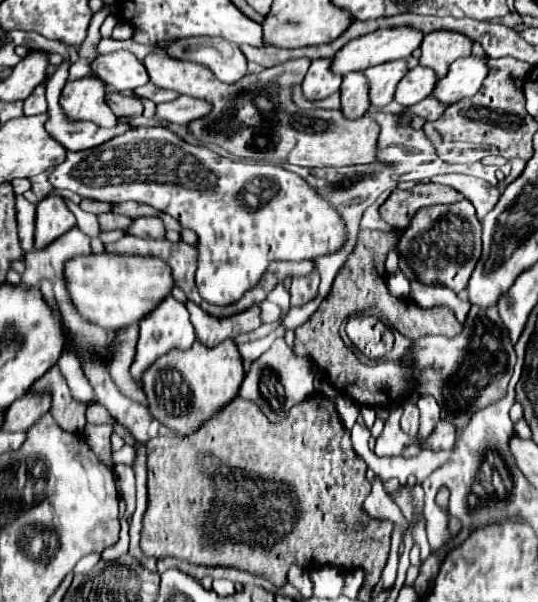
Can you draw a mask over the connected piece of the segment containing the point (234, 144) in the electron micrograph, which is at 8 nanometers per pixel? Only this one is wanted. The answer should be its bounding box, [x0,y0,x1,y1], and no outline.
[144,48,380,168]

